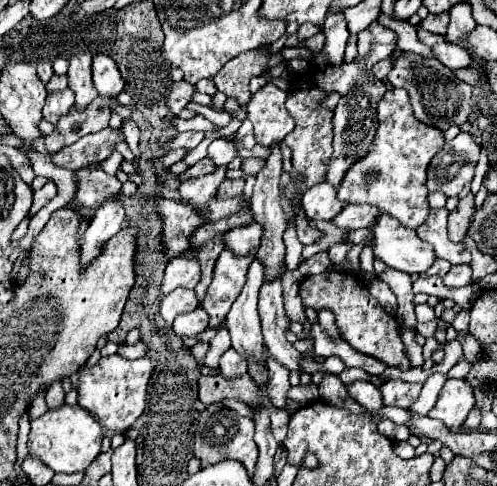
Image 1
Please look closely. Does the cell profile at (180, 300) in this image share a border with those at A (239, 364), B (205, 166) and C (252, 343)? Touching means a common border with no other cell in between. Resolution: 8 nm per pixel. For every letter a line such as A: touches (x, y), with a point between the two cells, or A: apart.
A: apart
B: apart
C: apart

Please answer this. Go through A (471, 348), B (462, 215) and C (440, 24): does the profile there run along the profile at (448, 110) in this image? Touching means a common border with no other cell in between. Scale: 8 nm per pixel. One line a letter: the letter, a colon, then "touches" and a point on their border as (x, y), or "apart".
A: apart
B: apart
C: apart

